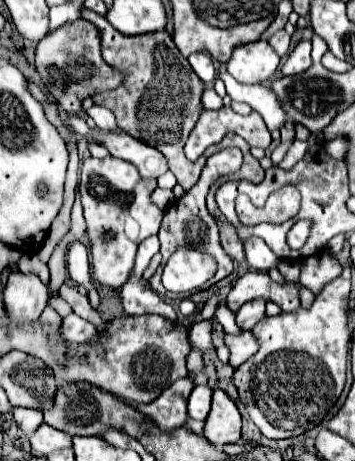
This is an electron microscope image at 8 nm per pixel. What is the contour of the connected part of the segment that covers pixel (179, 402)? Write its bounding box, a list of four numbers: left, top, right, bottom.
[130,377,194,433]

